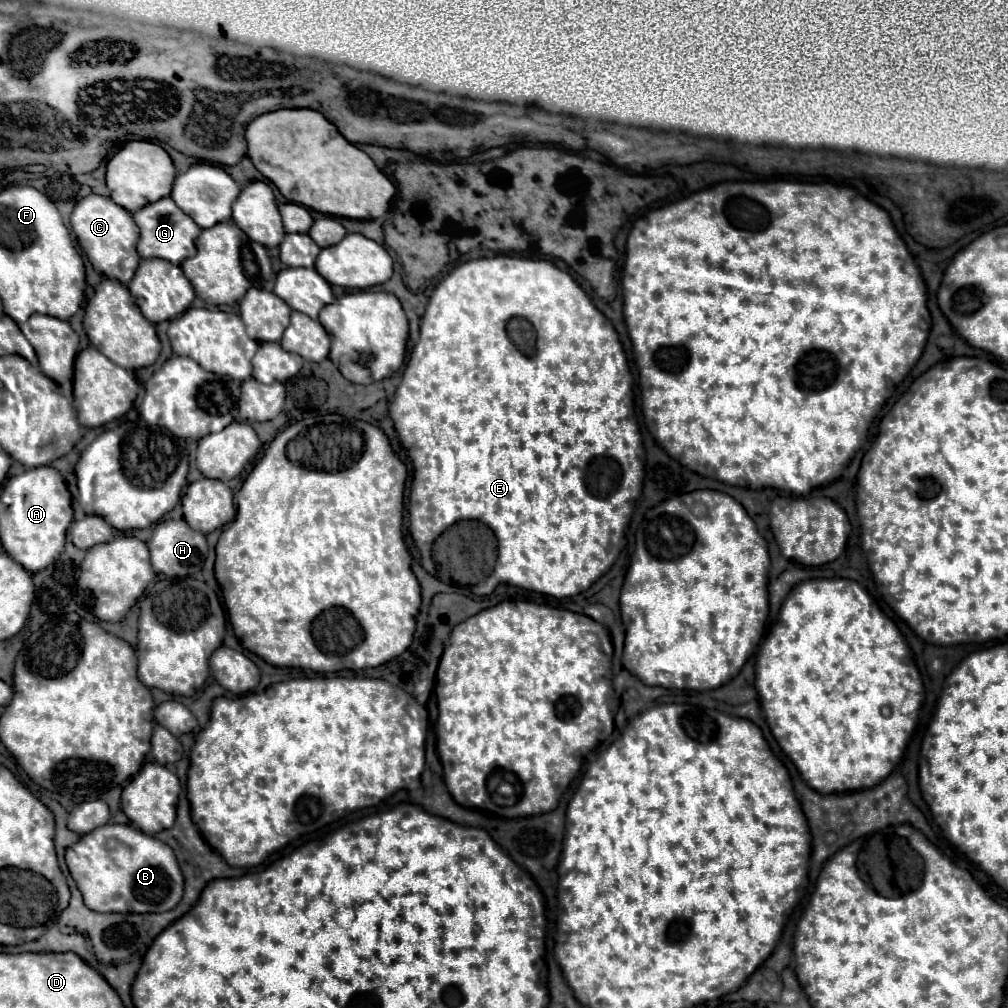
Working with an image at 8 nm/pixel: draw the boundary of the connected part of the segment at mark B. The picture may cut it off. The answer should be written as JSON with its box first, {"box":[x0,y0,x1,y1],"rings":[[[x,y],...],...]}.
{"box":[66,823,182,913],"rings":[[[108,823],[66,849],[66,865],[88,909],[98,913],[162,913],[182,899],[182,871],[174,851],[130,825]]]}

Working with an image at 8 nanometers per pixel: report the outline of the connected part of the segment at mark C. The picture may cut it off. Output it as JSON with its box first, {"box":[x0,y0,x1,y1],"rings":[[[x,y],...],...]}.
{"box":[70,195,140,285],"rings":[[[88,195],[76,203],[74,213],[70,217],[70,225],[76,233],[80,247],[84,249],[96,271],[100,271],[108,279],[118,279],[124,285],[134,277],[136,267],[140,263],[140,257],[136,253],[136,241],[140,231],[132,215],[124,207],[118,207],[110,197]]]}

